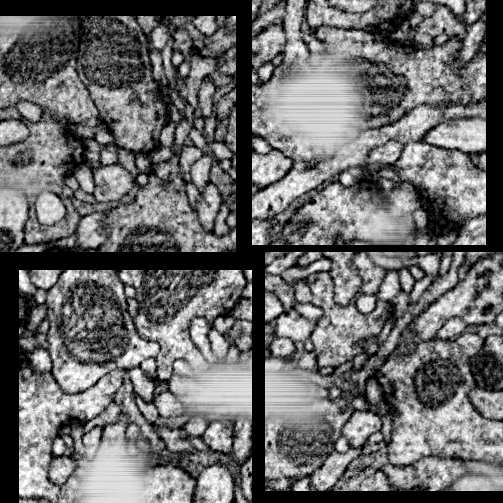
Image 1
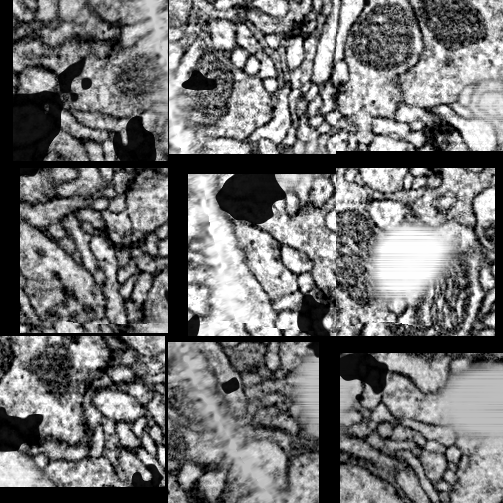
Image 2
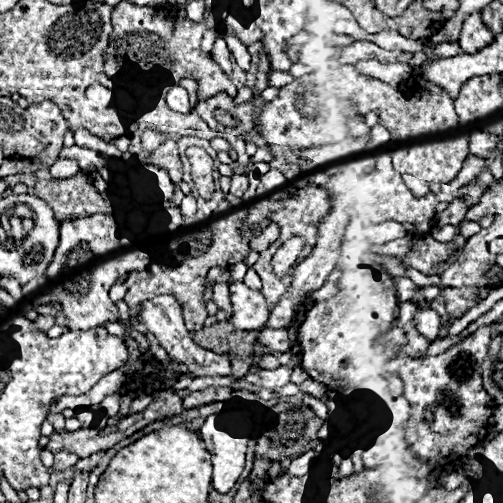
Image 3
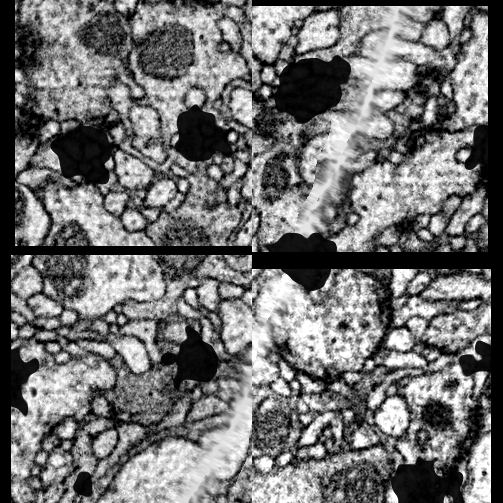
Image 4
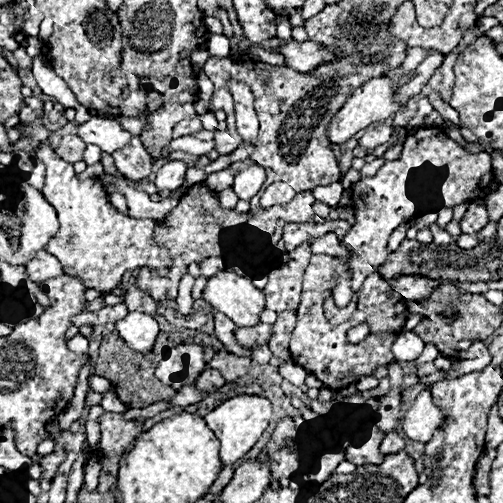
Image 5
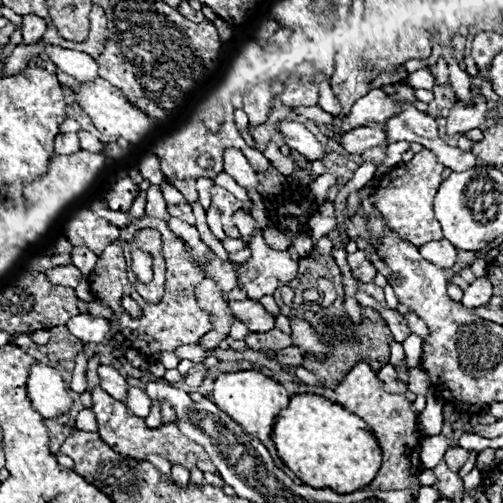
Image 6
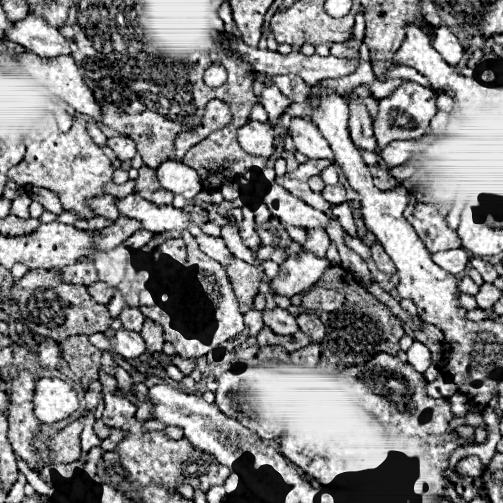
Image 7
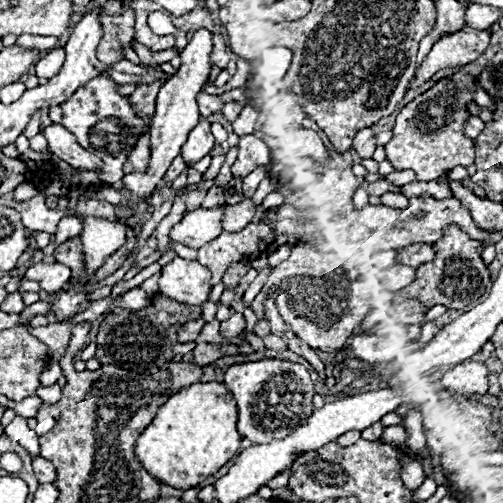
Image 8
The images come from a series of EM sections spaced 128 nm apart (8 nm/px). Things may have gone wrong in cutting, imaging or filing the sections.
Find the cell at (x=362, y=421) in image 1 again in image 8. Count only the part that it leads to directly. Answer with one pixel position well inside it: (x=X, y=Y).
(x=471, y=380)

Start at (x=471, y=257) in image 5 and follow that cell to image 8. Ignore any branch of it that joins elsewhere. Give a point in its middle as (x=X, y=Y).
(x=416, y=255)

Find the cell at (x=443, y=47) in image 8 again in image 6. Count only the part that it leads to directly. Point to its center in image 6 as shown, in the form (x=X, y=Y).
(x=113, y=115)

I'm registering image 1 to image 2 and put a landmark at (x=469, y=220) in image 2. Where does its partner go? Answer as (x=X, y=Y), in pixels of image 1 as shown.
(x=28, y=225)

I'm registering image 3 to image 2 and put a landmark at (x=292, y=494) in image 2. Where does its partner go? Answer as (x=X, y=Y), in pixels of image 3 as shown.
(x=189, y=481)

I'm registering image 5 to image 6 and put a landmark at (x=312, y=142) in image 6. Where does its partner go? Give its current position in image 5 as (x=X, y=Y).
(x=175, y=163)

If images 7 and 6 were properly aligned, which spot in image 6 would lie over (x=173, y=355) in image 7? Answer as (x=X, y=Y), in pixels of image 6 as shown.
(x=152, y=344)

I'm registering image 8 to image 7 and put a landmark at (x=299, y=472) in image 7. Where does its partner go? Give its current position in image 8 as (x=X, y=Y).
(x=219, y=476)

